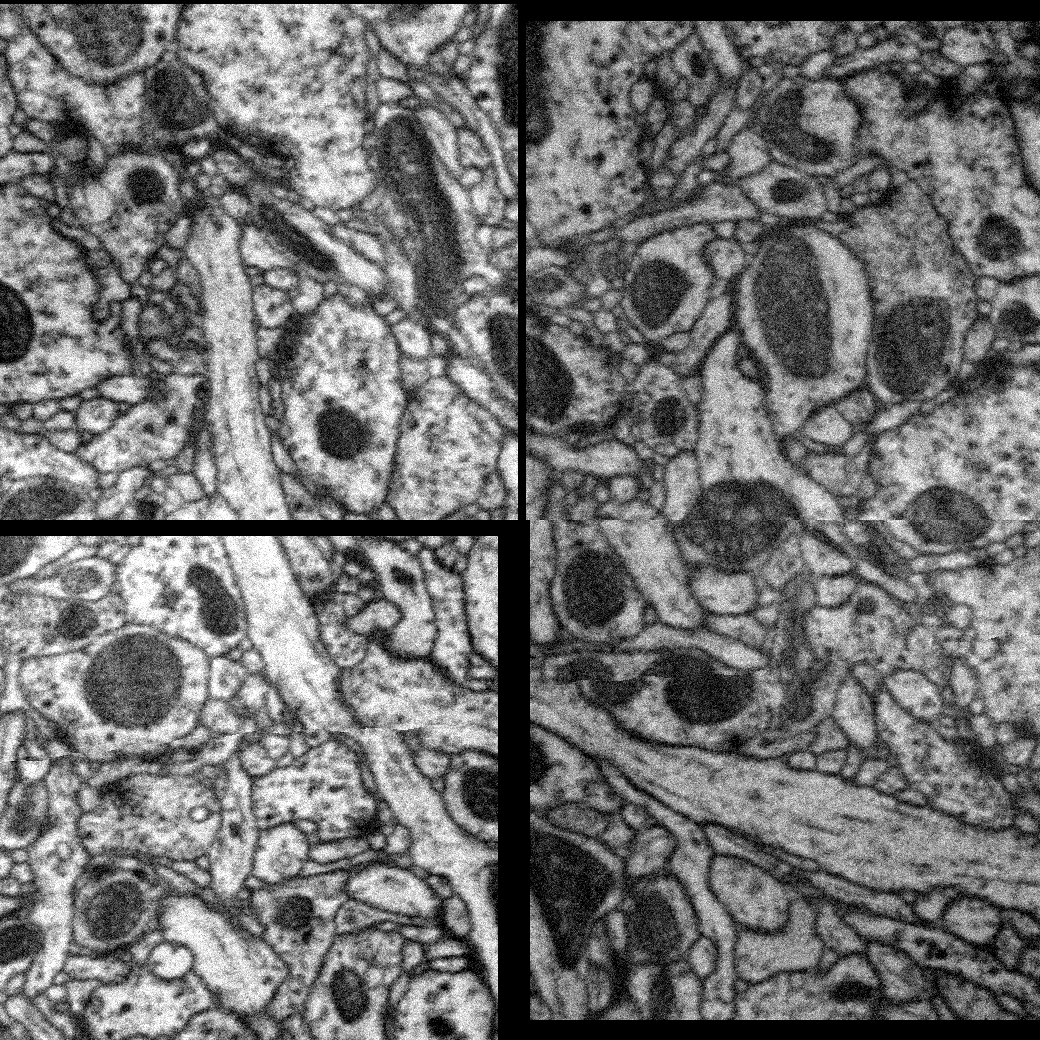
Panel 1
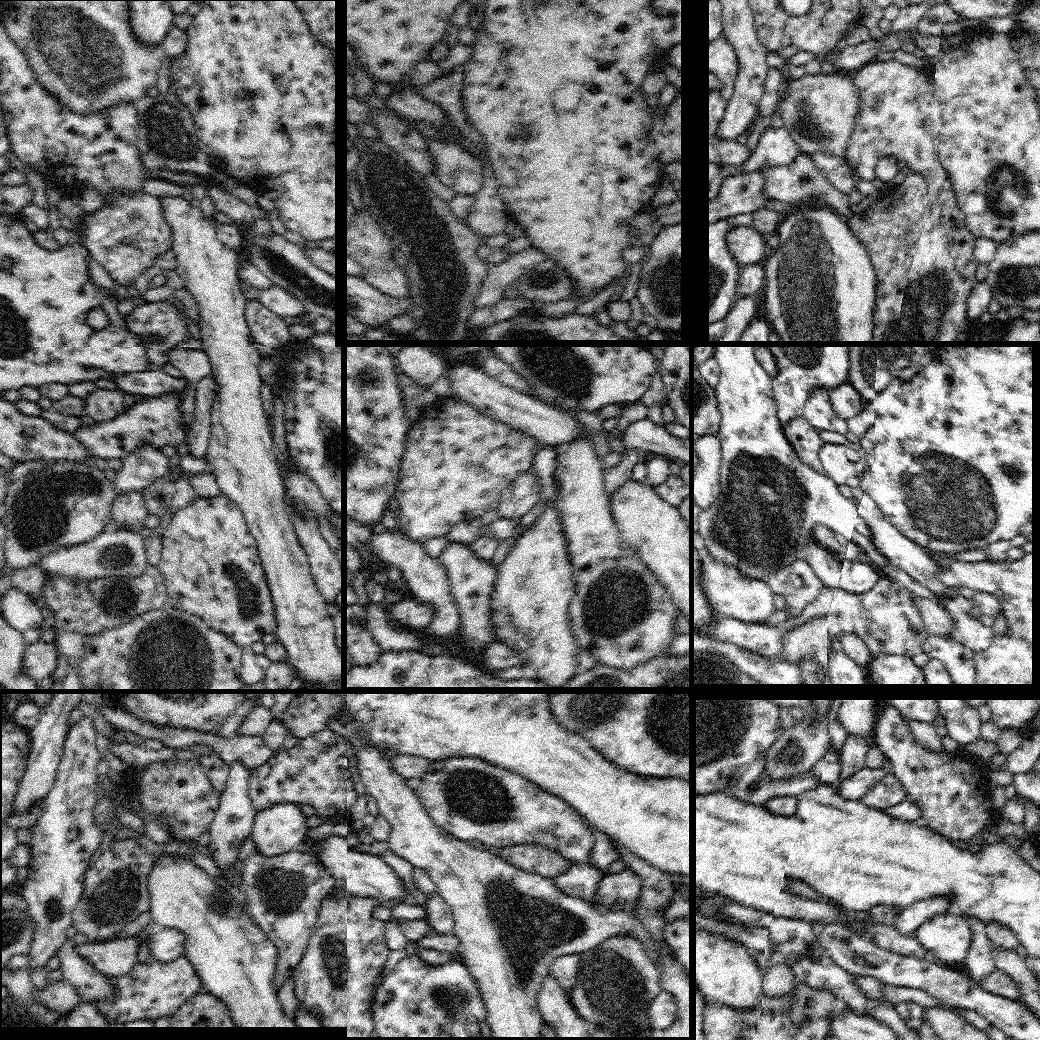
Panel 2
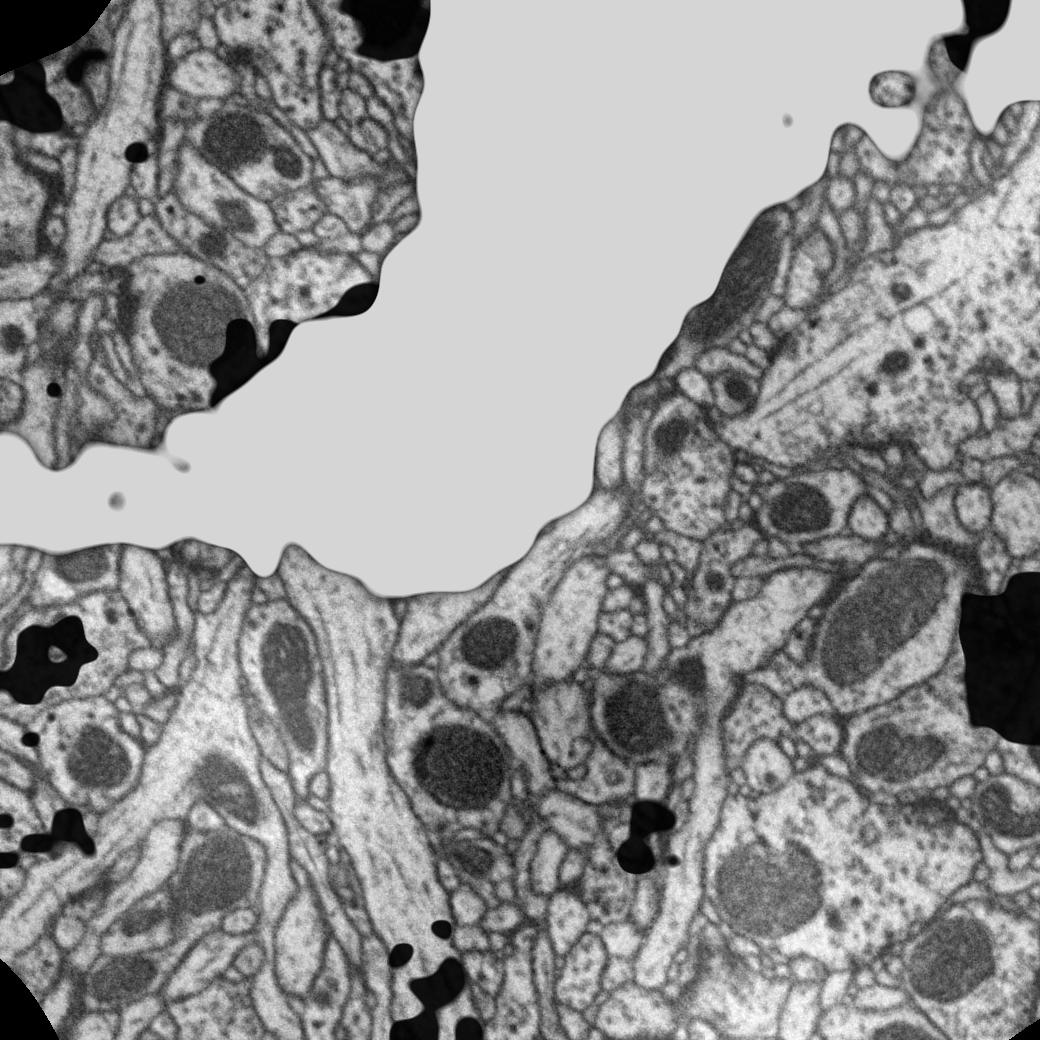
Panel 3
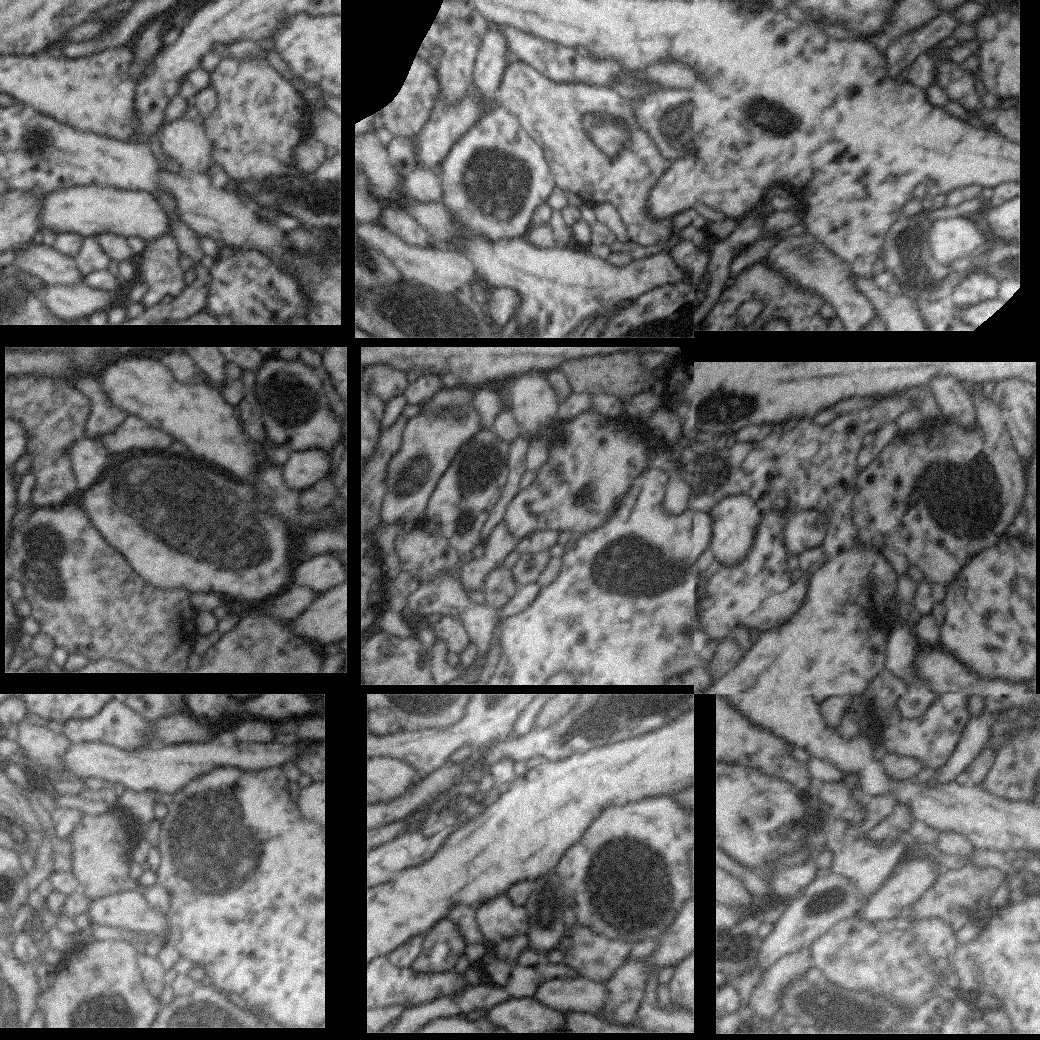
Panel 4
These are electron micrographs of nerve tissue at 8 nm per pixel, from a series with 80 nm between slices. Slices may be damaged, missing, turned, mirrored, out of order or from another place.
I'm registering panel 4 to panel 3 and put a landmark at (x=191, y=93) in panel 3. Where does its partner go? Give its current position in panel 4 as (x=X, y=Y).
(x=517, y=410)

